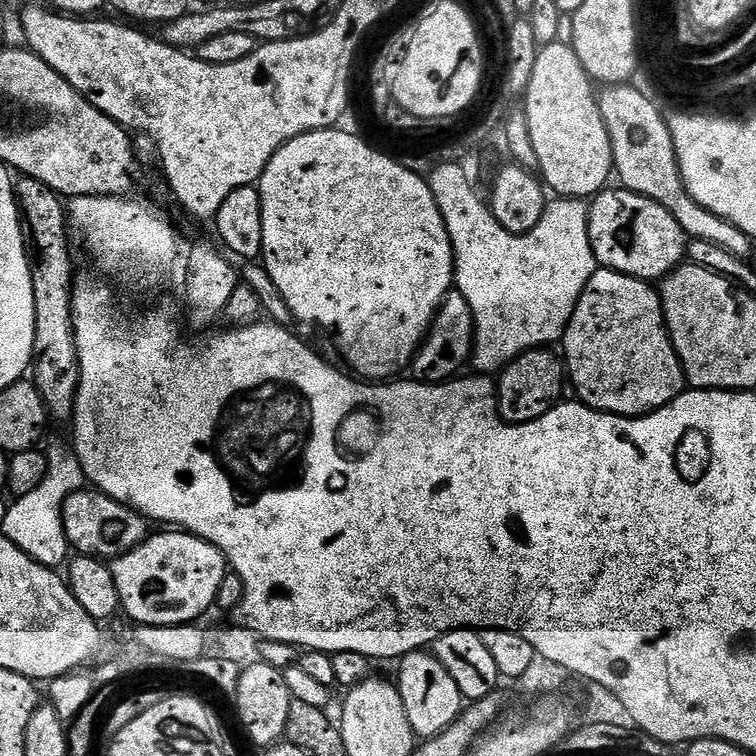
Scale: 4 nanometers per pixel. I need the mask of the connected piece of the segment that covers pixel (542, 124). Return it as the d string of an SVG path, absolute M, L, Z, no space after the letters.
M557 42L541 47L534 62L534 74L523 93L525 96L522 111L526 114L526 122L530 126L530 138L534 141L535 152L538 153L539 175L551 191L552 188L556 191L553 193L557 197L591 198L596 193L604 191L614 172L610 134L606 130L606 122L602 122L600 101L594 92L592 96L592 88L594 89L593 81L578 62L578 54L572 49L571 43Z

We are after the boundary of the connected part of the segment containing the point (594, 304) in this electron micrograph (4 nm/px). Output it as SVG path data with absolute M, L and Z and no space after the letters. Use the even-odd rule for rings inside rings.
M597 267L596 272L590 278L590 282L584 288L584 292L576 304L576 309L570 318L567 330L564 331L563 344L562 360L566 365L566 376L570 381L570 388L572 384L573 390L576 391L575 399L587 408L593 408L599 412L609 412L615 416L646 416L650 412L658 411L659 408L665 408L671 400L678 398L681 392L685 391L684 367L680 365L680 359L674 350L668 327L664 321L664 307L660 301L660 293L649 281L639 280L637 276L627 276L609 268Z

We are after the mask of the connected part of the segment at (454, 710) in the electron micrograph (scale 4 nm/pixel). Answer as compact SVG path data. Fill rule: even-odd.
M417 650L406 654L399 664L398 687L402 706L406 706L406 718L410 718L410 726L420 738L442 734L442 730L449 728L466 707L464 695L458 690L458 682L450 678L446 666L442 666L436 655L428 650Z

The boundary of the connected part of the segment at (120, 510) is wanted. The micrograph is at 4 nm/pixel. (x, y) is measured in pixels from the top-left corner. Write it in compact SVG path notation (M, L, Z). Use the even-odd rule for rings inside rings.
M88 491L70 493L61 507L66 538L79 555L95 556L105 562L111 562L118 556L125 556L143 540L148 539L150 524L139 512L118 503L102 491Z

